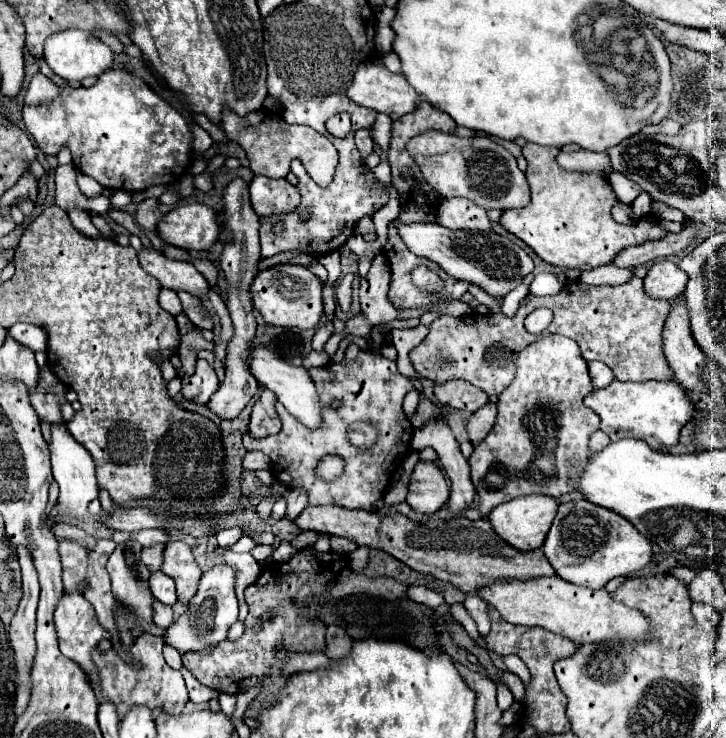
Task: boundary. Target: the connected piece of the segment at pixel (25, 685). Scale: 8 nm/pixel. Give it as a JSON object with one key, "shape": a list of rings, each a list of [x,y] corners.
{"shape":[[[18,546],[16,548],[18,560],[20,560],[20,568],[22,568],[22,600],[18,606],[18,612],[14,614],[12,622],[10,622],[10,644],[14,650],[14,662],[16,662],[16,708],[14,708],[14,720],[20,716],[20,712],[24,712],[24,708],[28,706],[30,700],[30,690],[32,690],[32,682],[30,682],[30,672],[32,672],[32,660],[36,656],[36,642],[34,642],[34,628],[36,628],[36,606],[38,606],[38,594],[40,594],[40,586],[38,586],[38,576],[32,564],[32,558],[26,550],[26,546]]]}

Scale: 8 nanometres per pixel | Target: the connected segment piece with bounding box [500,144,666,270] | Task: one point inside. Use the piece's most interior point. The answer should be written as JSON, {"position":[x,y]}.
{"position":[568,223]}

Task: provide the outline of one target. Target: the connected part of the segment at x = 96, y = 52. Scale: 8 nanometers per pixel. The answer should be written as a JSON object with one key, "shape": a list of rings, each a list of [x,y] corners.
{"shape":[[[64,30],[48,36],[46,46],[44,46],[44,58],[48,66],[64,80],[68,82],[80,82],[82,78],[88,76],[100,76],[104,70],[112,68],[114,52],[96,36],[88,36],[88,32],[80,30]]]}

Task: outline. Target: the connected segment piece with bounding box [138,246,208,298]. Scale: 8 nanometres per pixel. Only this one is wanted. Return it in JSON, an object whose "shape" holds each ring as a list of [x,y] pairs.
{"shape":[[[142,246],[142,250],[138,252],[138,260],[140,260],[140,266],[148,274],[158,278],[164,288],[170,288],[176,292],[186,290],[190,294],[204,298],[204,294],[208,290],[208,282],[194,268],[192,262],[180,262],[180,260],[166,258],[162,252],[158,252],[154,248],[146,248],[146,246]]]}

